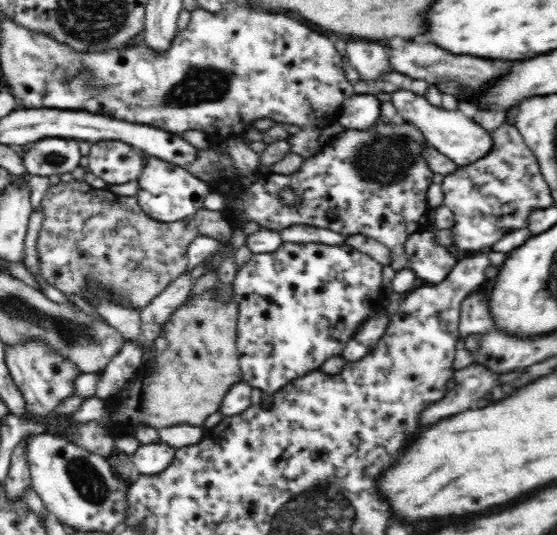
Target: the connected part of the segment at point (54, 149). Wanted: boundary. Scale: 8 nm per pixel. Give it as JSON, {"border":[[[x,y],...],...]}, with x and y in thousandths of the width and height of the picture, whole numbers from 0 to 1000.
{"border":[[[77,258],[56,267],[54,279],[38,286],[38,293],[52,325],[93,329],[140,314],[147,288],[133,260]]]}

